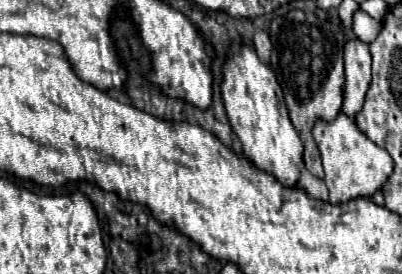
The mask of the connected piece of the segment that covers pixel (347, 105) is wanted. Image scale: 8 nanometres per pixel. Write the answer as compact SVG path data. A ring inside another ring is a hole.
M351 40L345 46L345 100L343 114L355 116L365 102L371 84L371 52L361 40Z

